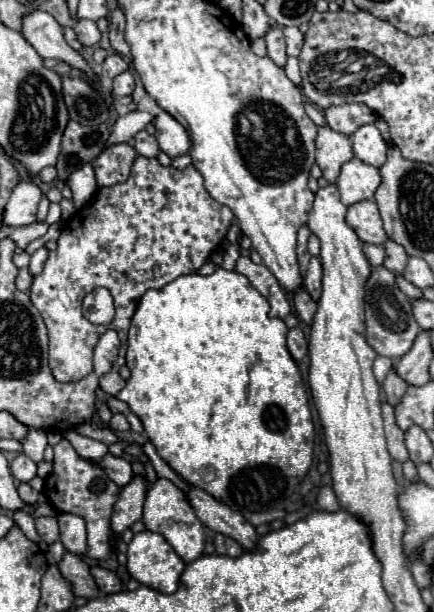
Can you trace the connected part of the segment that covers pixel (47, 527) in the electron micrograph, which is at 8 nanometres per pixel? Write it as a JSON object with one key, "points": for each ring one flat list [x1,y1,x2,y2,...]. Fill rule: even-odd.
{"points":[[36,518,36,530,46,544,54,544,58,540,58,522,56,518]]}

